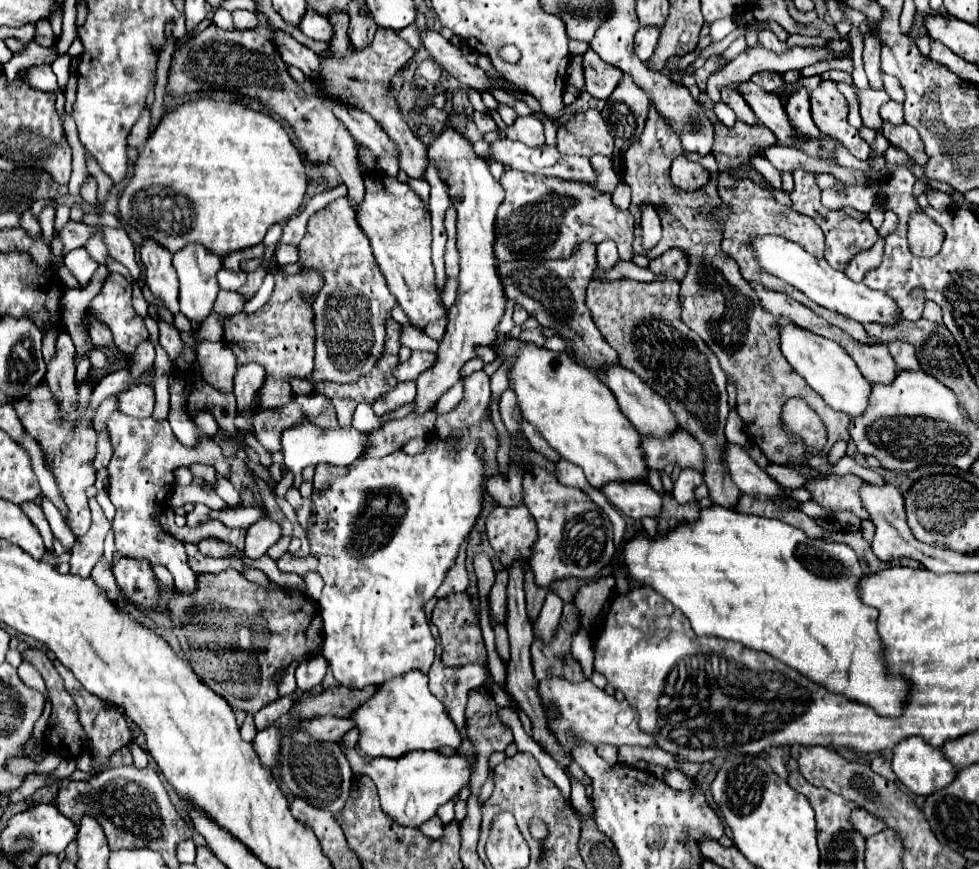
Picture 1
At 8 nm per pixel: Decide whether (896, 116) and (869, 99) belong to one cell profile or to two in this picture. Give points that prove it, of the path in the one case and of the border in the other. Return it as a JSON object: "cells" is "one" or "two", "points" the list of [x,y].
{"cells":"two","points":[[884,123],[879,114],[879,108],[891,100]]}

